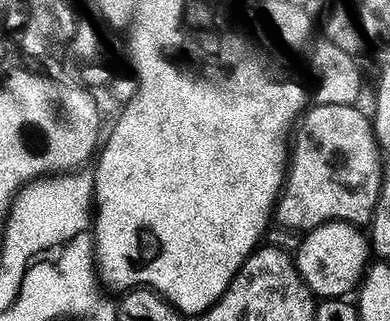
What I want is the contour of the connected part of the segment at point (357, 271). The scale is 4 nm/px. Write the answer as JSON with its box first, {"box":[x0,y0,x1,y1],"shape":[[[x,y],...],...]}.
{"box":[294,220,370,298],"shape":[[[331,220],[303,233],[300,249],[294,252],[296,271],[316,298],[344,298],[359,285],[370,263],[370,240],[359,227],[344,220]]]}

